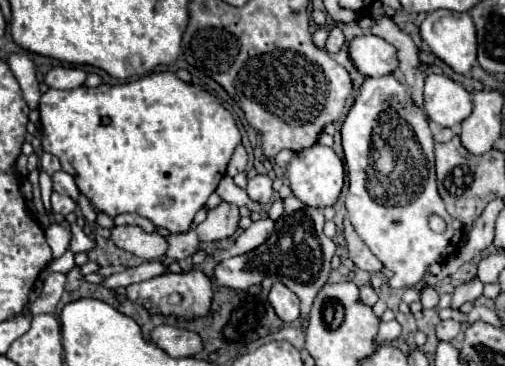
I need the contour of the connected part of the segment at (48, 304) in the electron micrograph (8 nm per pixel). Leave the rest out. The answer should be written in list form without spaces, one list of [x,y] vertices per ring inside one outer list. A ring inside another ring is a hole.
[[[50,273],[44,281],[44,289],[38,295],[38,299],[34,303],[28,305],[30,315],[40,315],[40,313],[50,313],[56,315],[56,305],[64,293],[64,283],[66,283],[66,275],[62,273]]]

